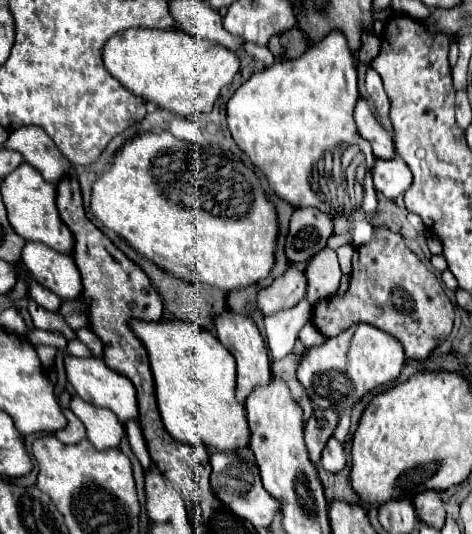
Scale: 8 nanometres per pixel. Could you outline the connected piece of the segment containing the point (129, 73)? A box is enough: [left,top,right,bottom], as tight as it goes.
[104,28,240,118]

